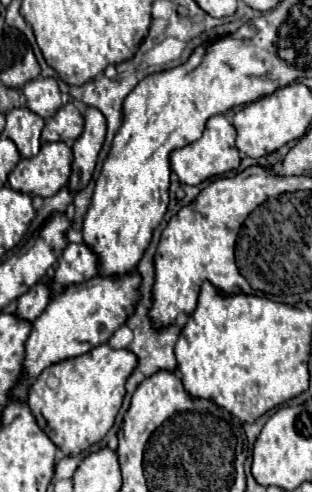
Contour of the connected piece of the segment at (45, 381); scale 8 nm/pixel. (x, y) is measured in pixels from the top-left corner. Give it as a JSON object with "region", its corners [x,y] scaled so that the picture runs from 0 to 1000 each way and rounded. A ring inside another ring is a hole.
{"region":[[[327,699],[269,724],[199,732],[122,764],[103,780],[90,825],[128,870],[205,927],[244,927],[340,886],[391,825],[404,801],[397,772],[423,748],[436,748],[436,724],[423,715],[353,711],[346,699]]]}

